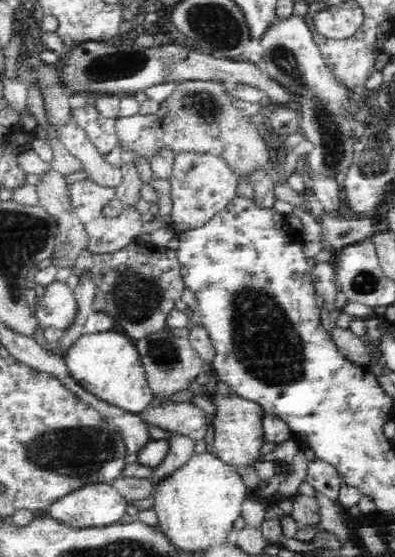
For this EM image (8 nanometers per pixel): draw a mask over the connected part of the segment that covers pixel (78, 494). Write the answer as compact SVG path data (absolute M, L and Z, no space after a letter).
M93 482L83 484L75 488L72 492L61 496L55 500L49 507L49 516L58 519L59 522L65 522L69 526L79 527L105 527L112 523L119 523L121 517L126 514L128 503L126 499L115 489L112 484L103 482Z

